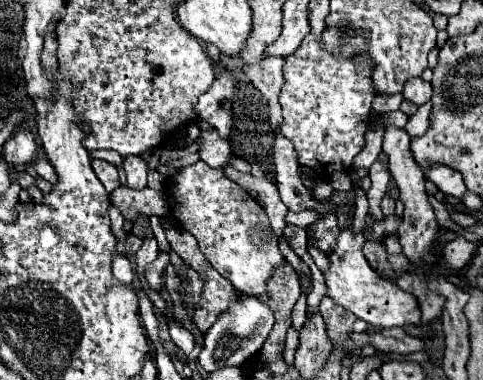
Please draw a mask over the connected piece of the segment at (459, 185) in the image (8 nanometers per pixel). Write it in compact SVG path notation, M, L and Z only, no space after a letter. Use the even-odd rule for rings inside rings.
M432 166L426 172L426 178L430 178L440 188L440 192L444 192L444 194L462 198L466 192L466 184L464 184L462 176L448 166Z

